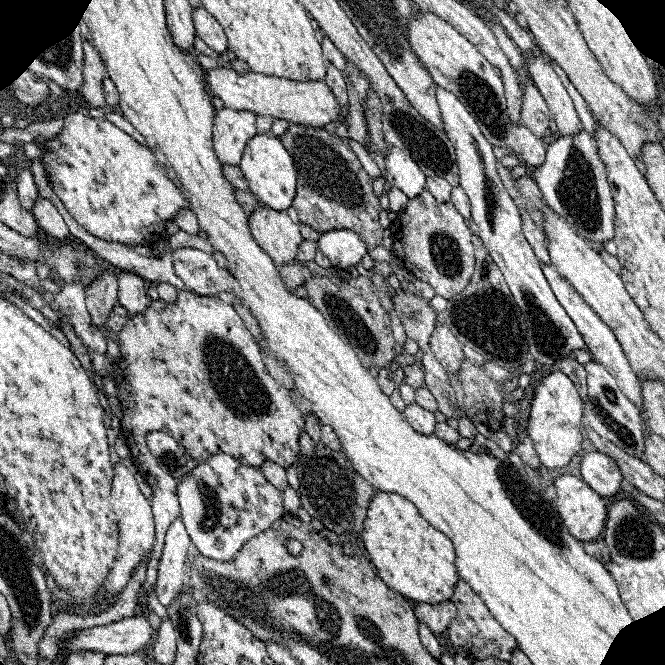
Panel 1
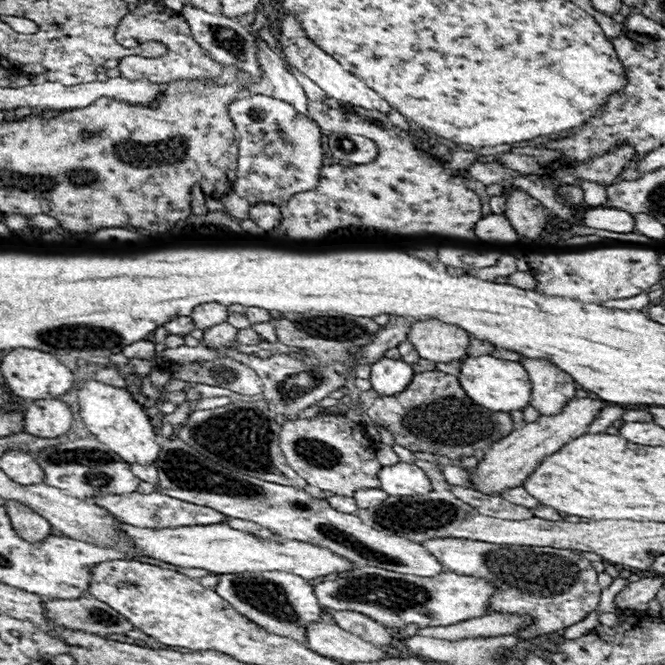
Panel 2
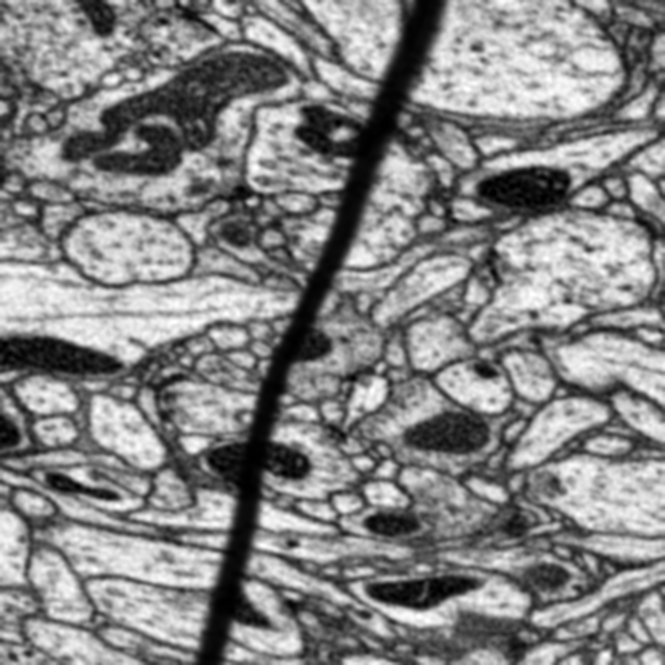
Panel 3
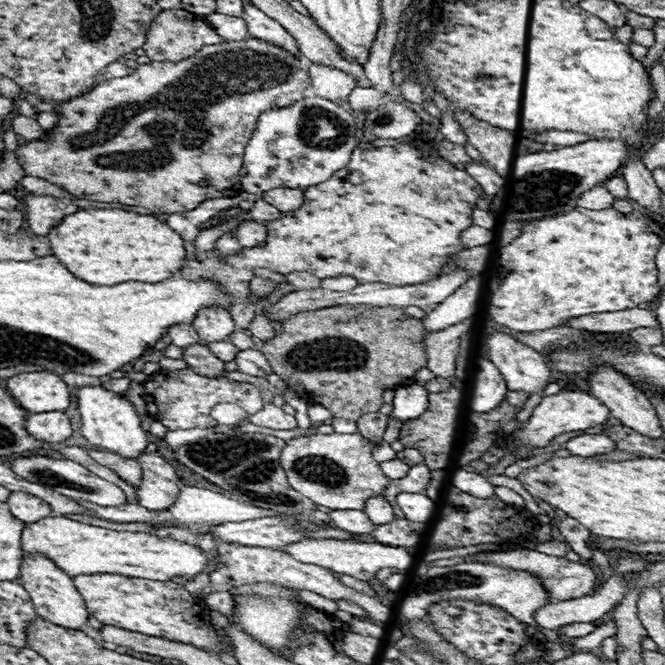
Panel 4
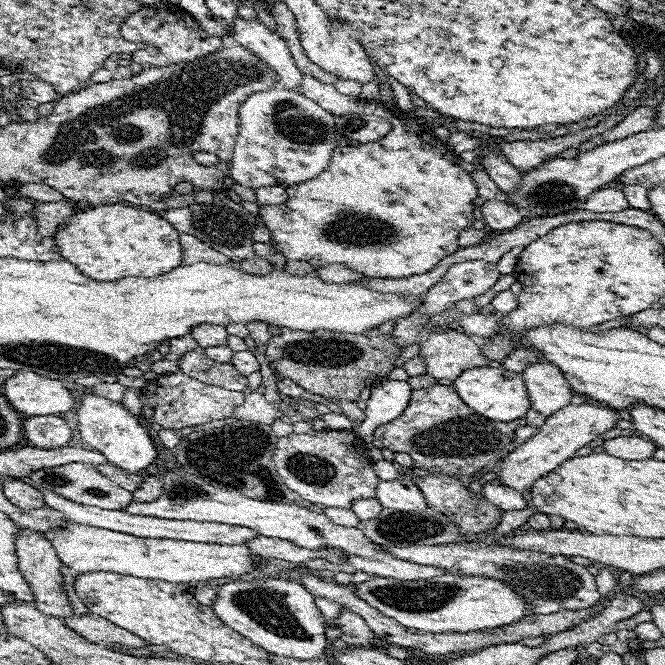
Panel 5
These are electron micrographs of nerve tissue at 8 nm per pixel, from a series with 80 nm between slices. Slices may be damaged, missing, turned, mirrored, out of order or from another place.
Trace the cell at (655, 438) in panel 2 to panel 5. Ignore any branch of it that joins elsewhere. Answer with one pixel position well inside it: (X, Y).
(623, 446)

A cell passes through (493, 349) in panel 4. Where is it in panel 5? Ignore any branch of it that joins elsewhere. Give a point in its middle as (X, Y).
(549, 392)

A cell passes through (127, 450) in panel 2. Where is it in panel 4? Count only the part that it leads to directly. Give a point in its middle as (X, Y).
(110, 423)

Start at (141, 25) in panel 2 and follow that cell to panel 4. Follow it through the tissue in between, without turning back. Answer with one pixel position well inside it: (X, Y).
(177, 35)

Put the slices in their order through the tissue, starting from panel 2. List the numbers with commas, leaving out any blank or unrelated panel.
2, 1, 5, 3, 4

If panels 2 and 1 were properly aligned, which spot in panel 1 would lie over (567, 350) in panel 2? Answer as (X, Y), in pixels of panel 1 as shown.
(197, 139)

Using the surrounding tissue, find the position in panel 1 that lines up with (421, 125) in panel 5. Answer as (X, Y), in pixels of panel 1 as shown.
(120, 408)

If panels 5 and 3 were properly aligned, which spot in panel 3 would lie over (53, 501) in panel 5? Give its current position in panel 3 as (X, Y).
(64, 504)

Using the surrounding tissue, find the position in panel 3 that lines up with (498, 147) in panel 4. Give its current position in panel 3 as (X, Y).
(447, 133)

